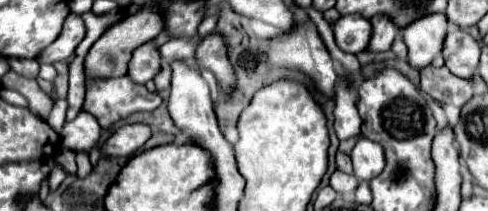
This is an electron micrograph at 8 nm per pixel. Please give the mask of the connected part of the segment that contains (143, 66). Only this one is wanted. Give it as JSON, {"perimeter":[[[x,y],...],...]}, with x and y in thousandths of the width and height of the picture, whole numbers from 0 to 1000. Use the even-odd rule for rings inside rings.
{"perimeter":[[[289,213],[273,242],[260,355],[268,365],[268,384],[297,403],[305,374],[318,365],[326,308],[330,308],[330,270],[322,251],[322,213]]]}

